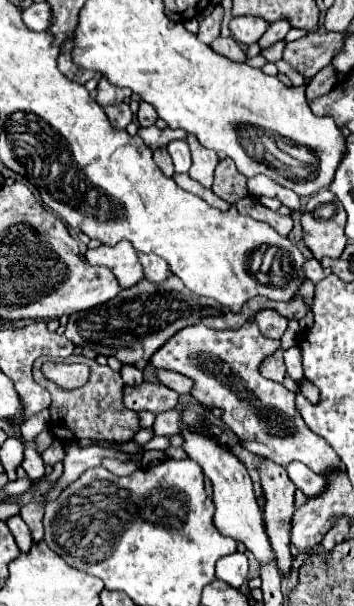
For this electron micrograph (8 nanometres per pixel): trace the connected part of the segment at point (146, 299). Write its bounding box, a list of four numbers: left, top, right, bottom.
[66,276,308,368]

